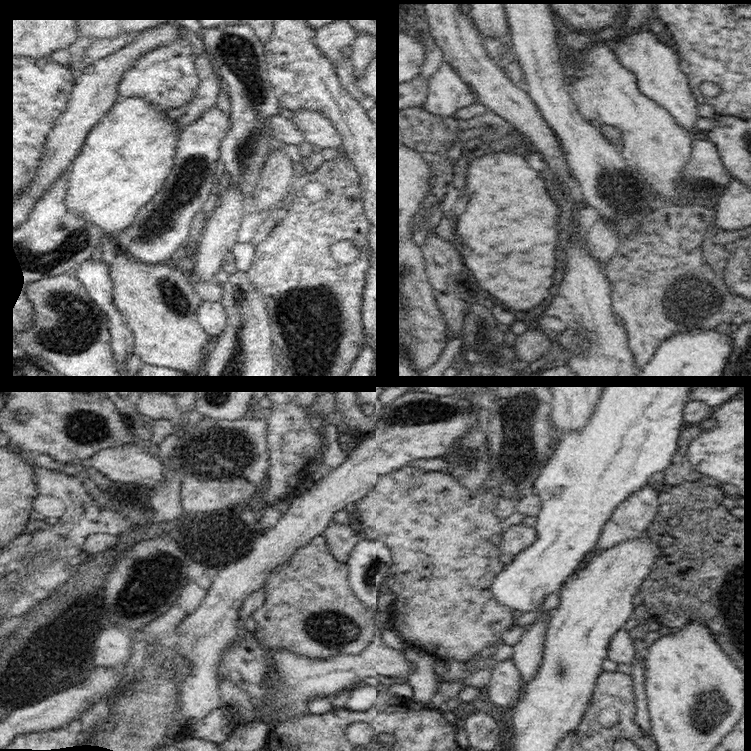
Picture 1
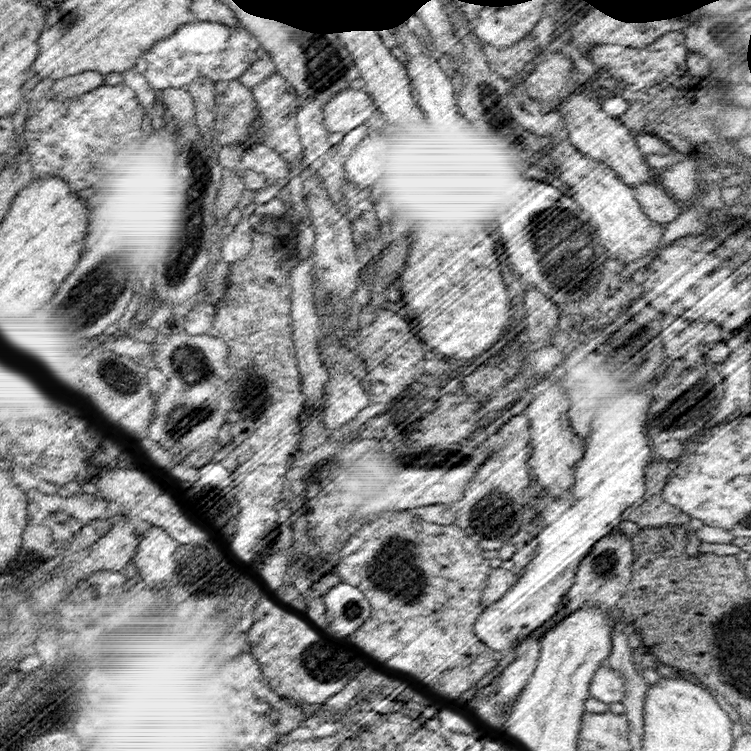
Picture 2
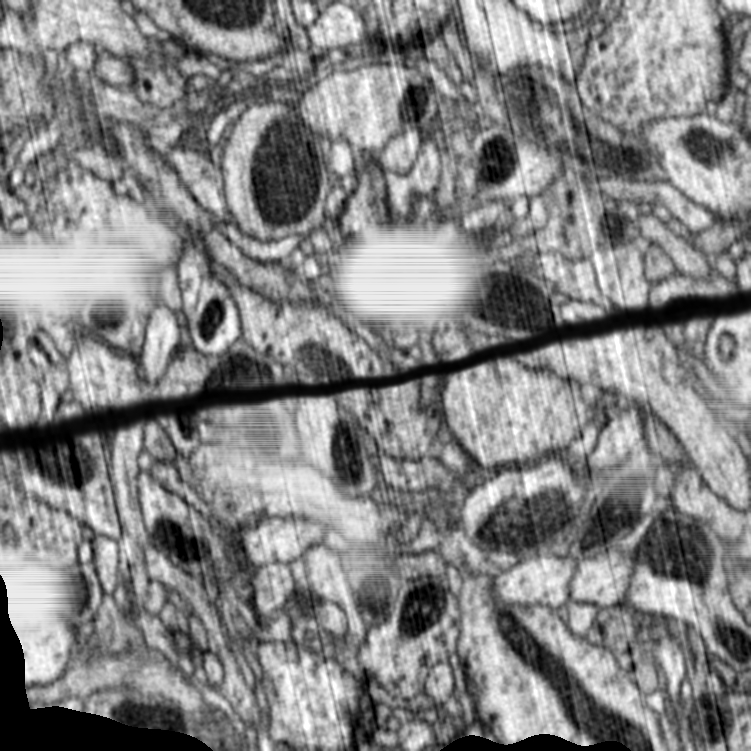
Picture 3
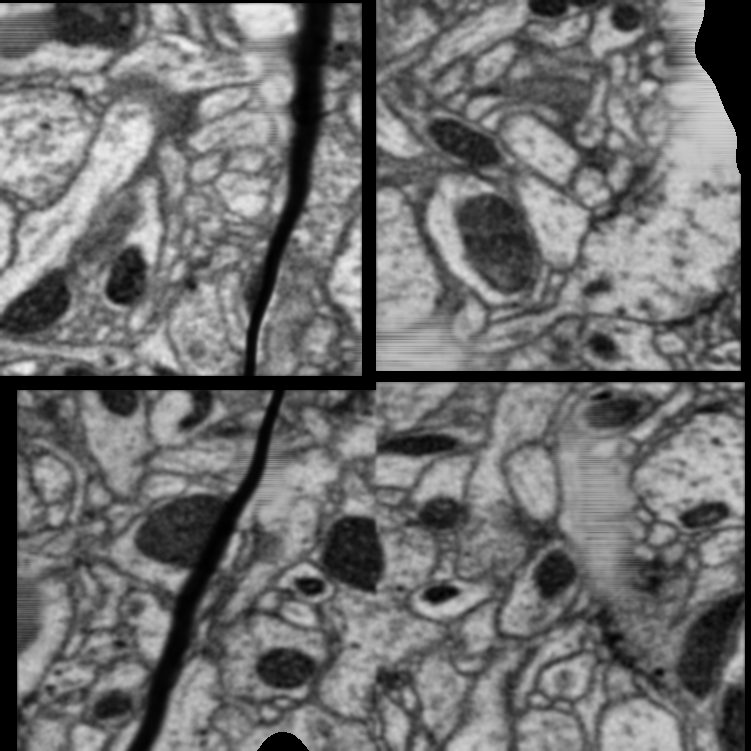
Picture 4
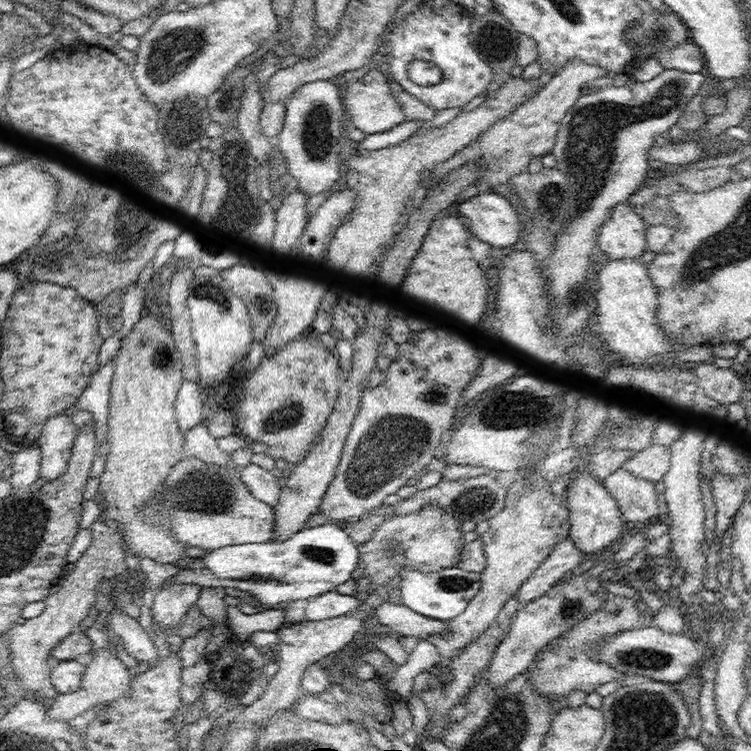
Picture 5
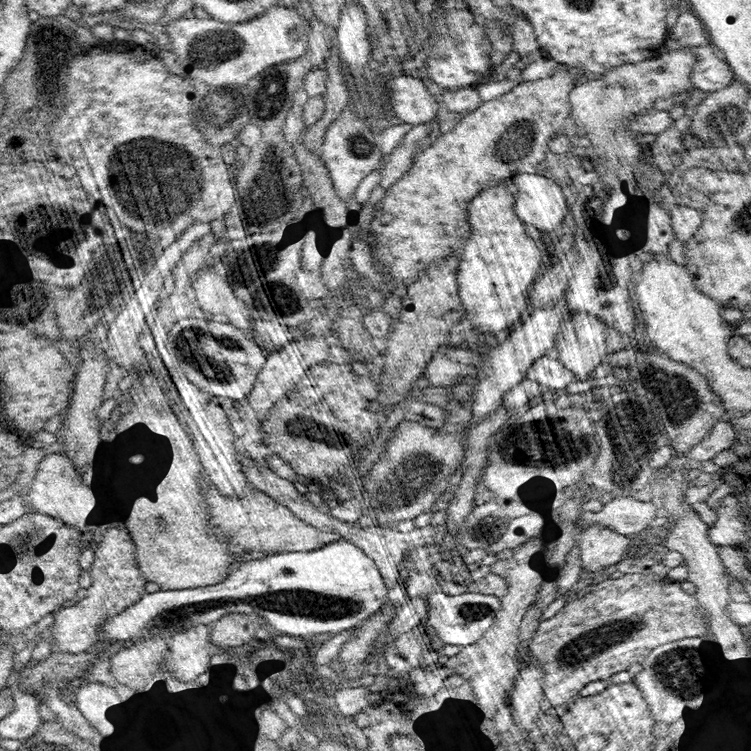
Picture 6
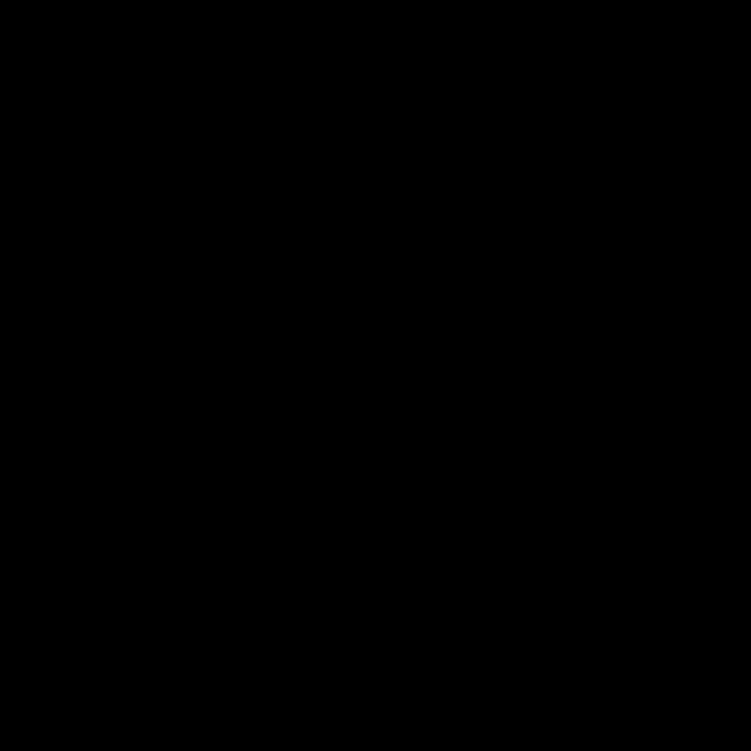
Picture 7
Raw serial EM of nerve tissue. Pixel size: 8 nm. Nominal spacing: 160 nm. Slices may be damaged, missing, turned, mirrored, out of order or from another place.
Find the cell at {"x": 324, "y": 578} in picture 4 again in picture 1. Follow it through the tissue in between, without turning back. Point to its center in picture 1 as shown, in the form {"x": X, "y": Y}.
{"x": 372, "y": 568}

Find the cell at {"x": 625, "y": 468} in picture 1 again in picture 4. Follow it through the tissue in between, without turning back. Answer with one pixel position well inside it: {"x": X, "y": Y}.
{"x": 444, "y": 603}

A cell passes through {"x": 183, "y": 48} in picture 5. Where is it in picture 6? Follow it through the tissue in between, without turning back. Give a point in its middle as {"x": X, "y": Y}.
{"x": 223, "y": 55}

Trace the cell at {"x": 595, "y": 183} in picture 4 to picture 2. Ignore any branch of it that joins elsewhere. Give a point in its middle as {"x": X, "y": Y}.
{"x": 659, "y": 205}

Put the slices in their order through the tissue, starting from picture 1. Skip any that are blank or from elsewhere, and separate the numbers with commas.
1, 2, 4, 3, 5, 6

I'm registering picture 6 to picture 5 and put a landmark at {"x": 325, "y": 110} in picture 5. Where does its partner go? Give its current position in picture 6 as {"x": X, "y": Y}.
{"x": 358, "y": 107}

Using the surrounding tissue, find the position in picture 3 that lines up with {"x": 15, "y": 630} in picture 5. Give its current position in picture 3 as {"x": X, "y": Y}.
{"x": 125, "y": 1}

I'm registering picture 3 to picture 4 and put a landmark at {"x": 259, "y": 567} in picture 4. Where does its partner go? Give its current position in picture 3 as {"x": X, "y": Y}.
{"x": 224, "y": 286}

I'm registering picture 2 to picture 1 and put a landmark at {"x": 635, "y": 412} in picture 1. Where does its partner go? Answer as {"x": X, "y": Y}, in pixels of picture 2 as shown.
{"x": 611, "y": 452}

